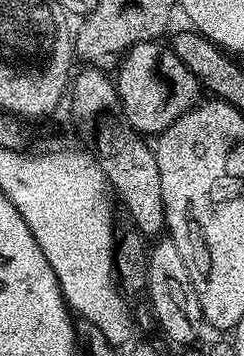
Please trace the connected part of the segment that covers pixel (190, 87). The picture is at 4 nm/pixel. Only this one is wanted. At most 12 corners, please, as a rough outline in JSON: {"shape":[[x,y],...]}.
{"shape":[[141,42],[116,74],[123,119],[157,136],[200,101],[173,52]]}

